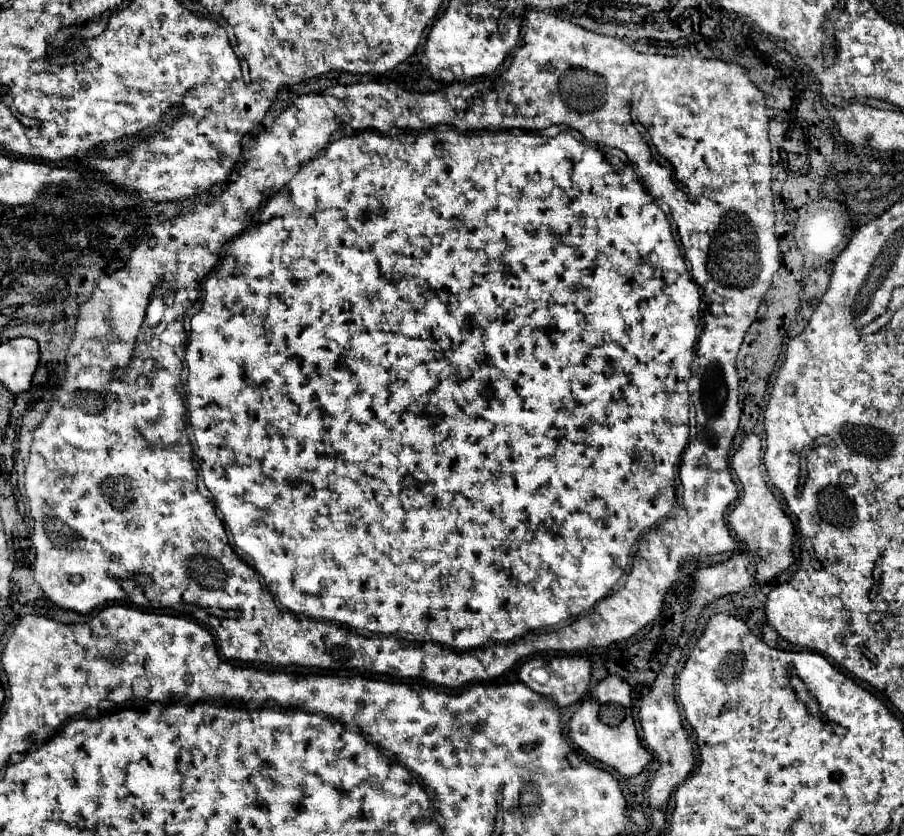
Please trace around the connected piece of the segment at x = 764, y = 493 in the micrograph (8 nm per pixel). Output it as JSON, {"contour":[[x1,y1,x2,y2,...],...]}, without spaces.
{"contour":[[747,434,741,446,731,456,731,468,739,480,739,500,731,512,731,528,737,534,739,542,747,544,745,552,735,552,731,560,715,566,699,566,695,570,695,588,691,594,691,606,687,610,687,622,697,622,699,614,707,604,713,600,741,592,753,584,769,582,783,570,793,564,793,542,795,542,795,528,793,522,783,512,779,500,771,492,763,476,763,460,761,460,761,438,757,434]]}

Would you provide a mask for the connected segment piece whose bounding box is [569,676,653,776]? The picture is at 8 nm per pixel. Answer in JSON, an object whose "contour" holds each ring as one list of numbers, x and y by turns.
{"contour":[[607,676,595,686,593,694,581,704,579,712,571,718,569,724,573,742,595,760,615,768,621,776,635,776,653,760,637,736,631,700,631,686,619,676]]}

